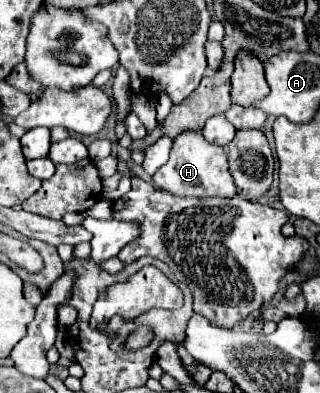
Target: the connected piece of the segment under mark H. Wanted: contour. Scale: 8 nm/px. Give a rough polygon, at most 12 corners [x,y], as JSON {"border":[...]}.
{"border":[[180,133],[154,185],[172,195],[234,197],[226,151]]}

